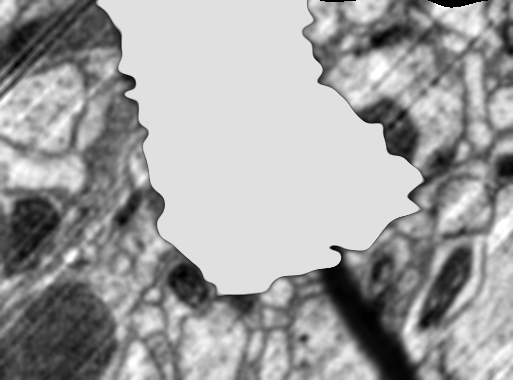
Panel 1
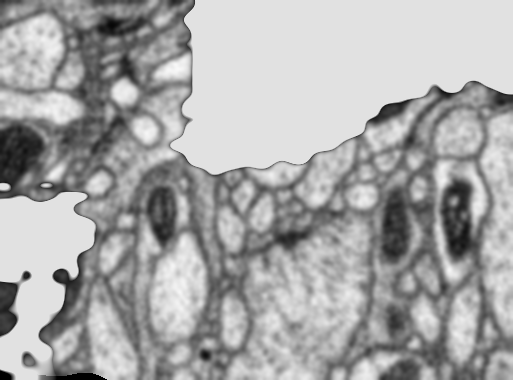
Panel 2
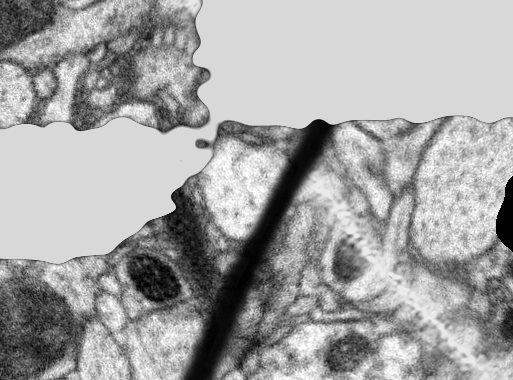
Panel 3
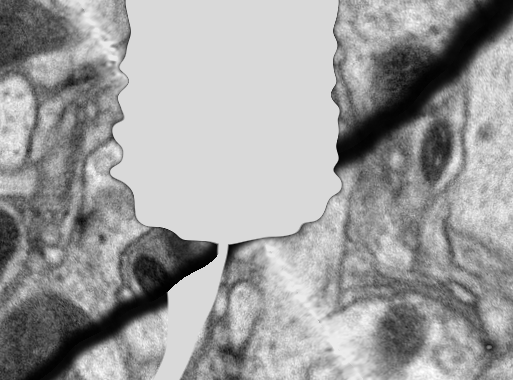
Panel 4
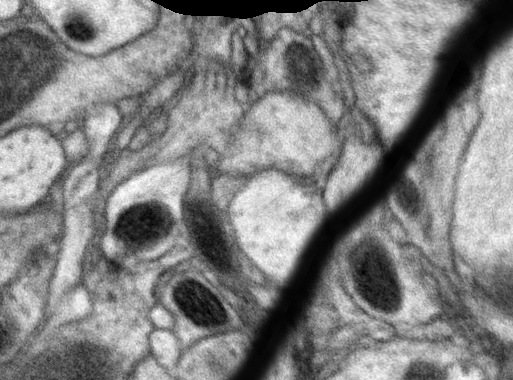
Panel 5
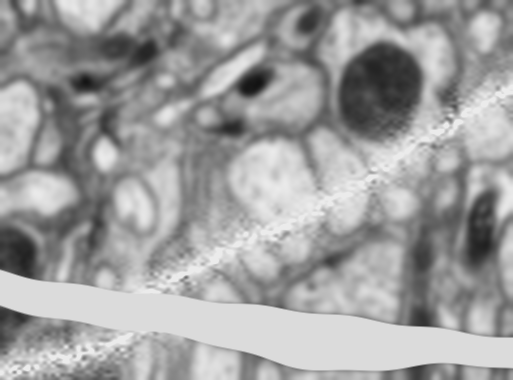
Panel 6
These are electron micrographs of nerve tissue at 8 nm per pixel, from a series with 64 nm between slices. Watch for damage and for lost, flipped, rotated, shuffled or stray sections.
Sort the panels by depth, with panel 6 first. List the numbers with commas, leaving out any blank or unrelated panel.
6, 2, 1, 4, 3, 5

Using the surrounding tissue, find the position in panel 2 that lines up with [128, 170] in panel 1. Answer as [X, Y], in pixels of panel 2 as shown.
[111, 103]

